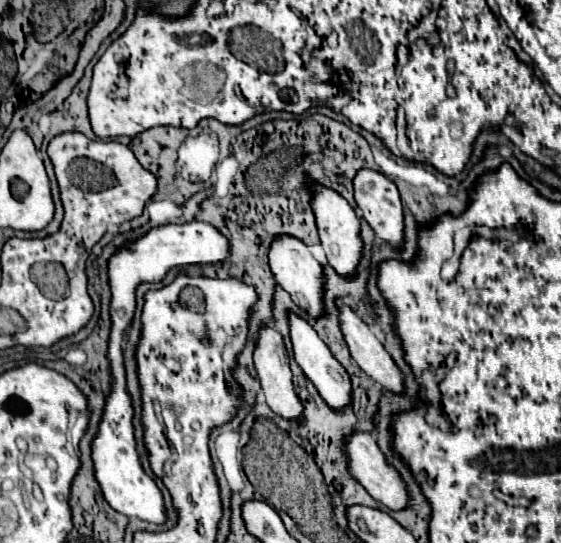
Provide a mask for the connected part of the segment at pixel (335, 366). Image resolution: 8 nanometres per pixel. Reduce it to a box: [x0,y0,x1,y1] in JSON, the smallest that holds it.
[288,312,350,408]

